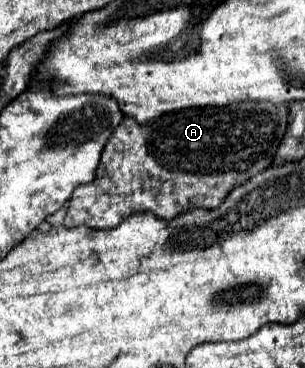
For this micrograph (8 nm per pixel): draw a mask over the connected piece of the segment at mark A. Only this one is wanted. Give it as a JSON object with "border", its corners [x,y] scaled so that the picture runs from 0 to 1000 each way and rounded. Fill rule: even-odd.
{"border":[[[790,277],[731,293],[672,288],[593,299],[482,342],[449,337],[436,321],[403,321],[338,402],[311,489],[246,511],[213,587],[213,614],[377,620],[456,576],[495,576],[528,598],[567,598],[580,582],[633,565],[692,571],[725,560],[770,505],[797,505],[836,473],[882,457],[895,418],[934,370],[941,310],[941,283],[902,288],[889,277]]]}

